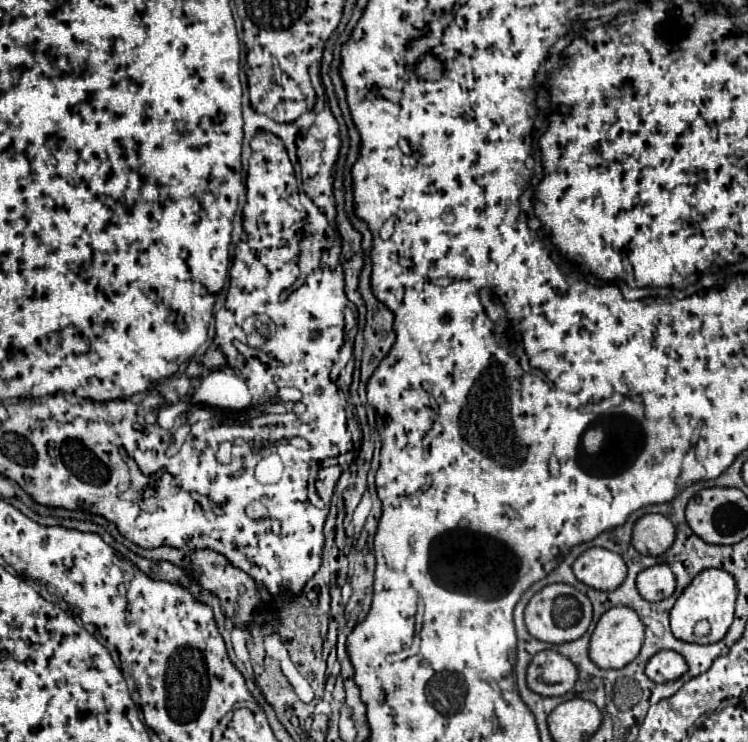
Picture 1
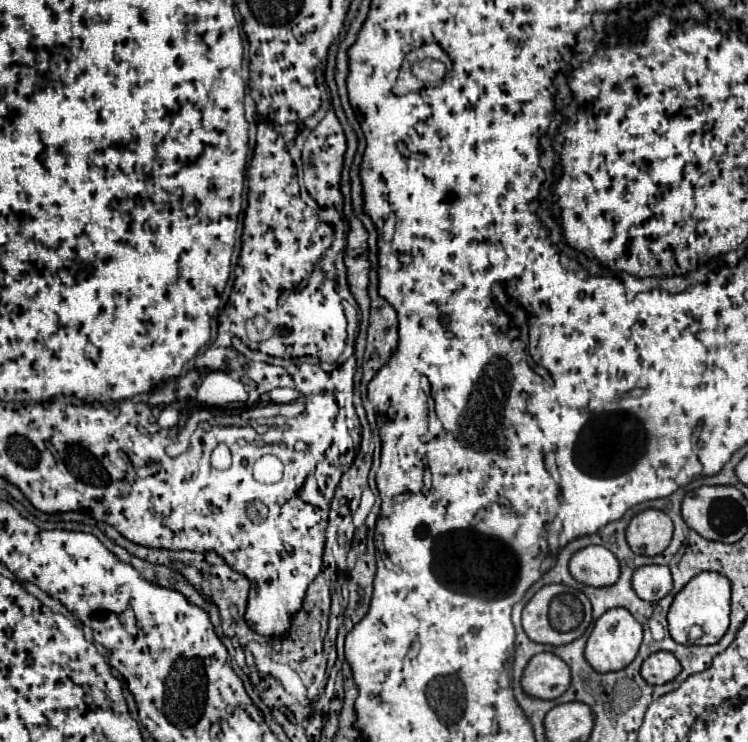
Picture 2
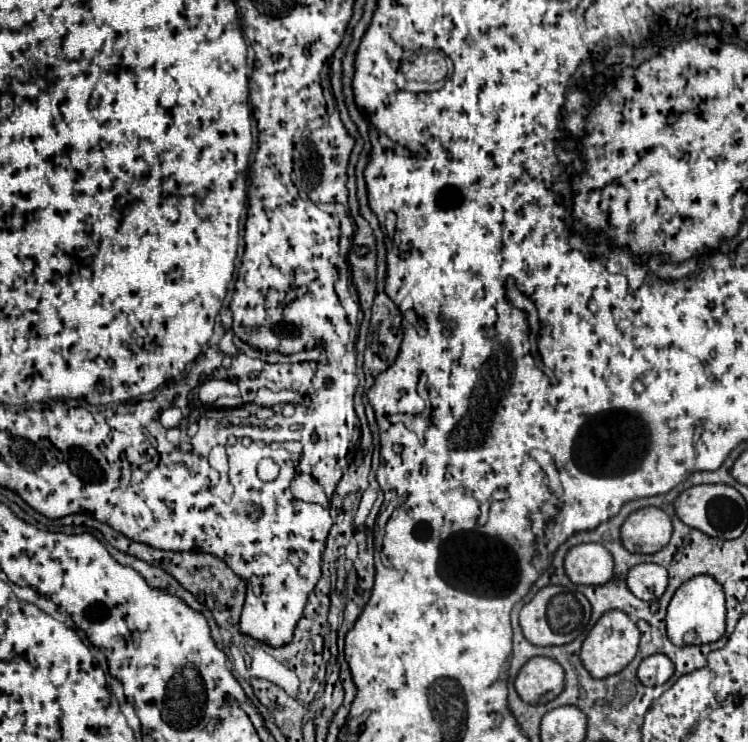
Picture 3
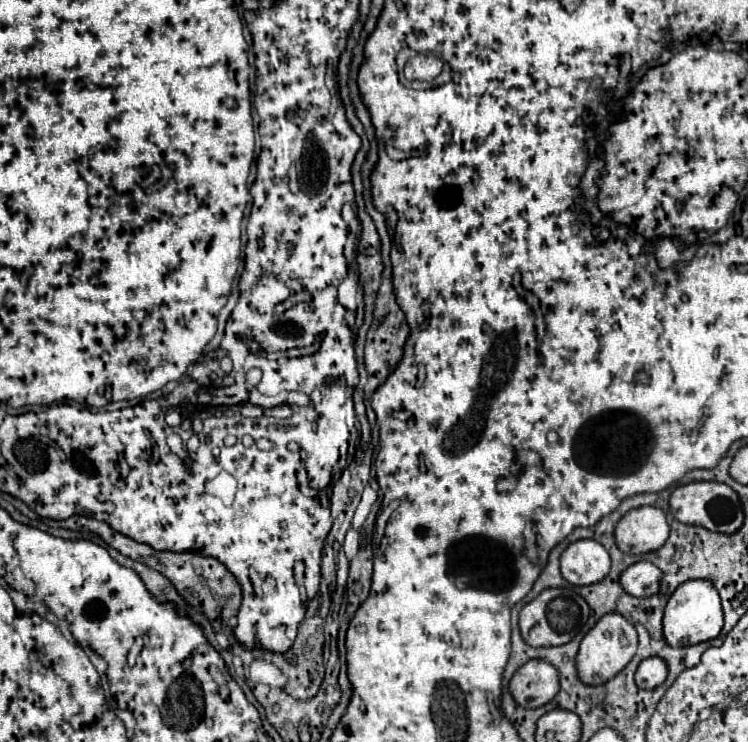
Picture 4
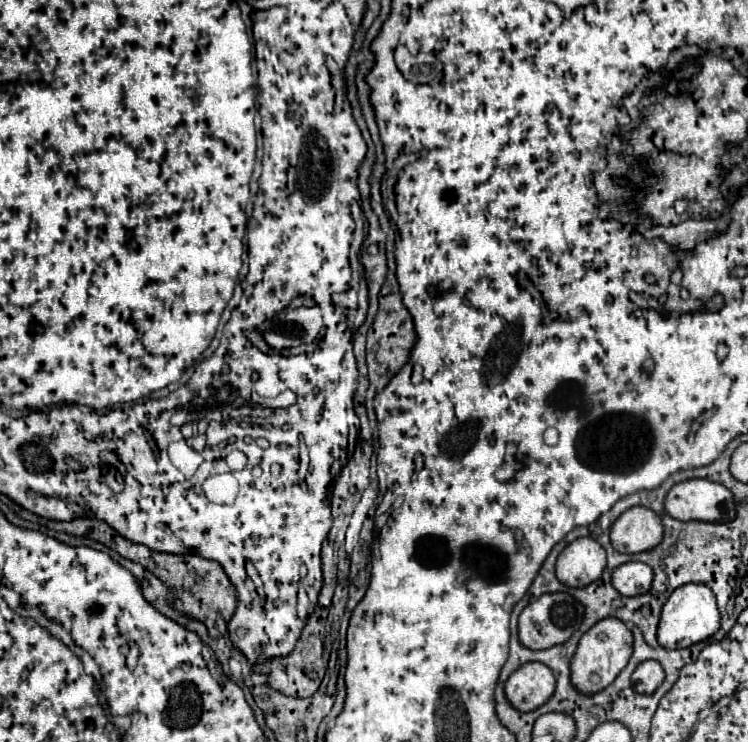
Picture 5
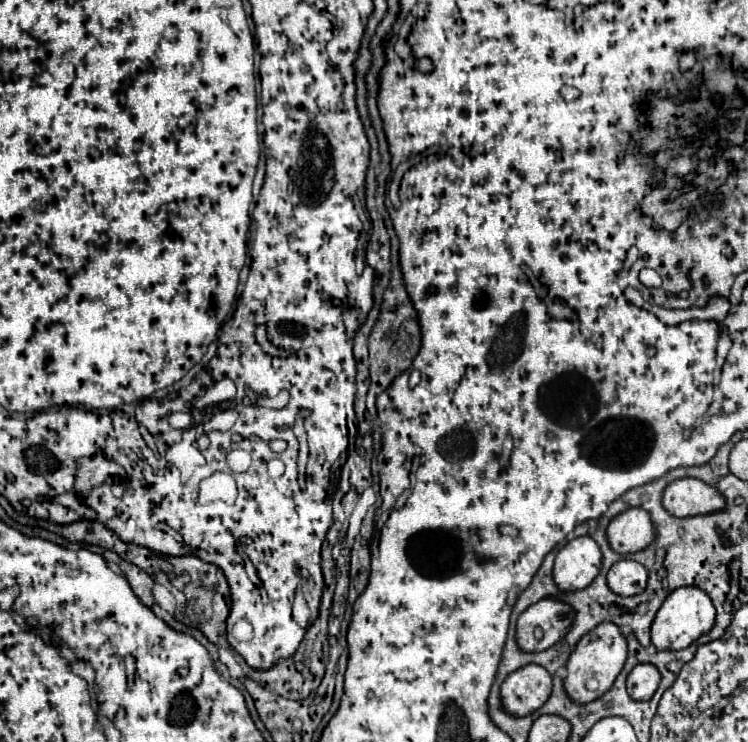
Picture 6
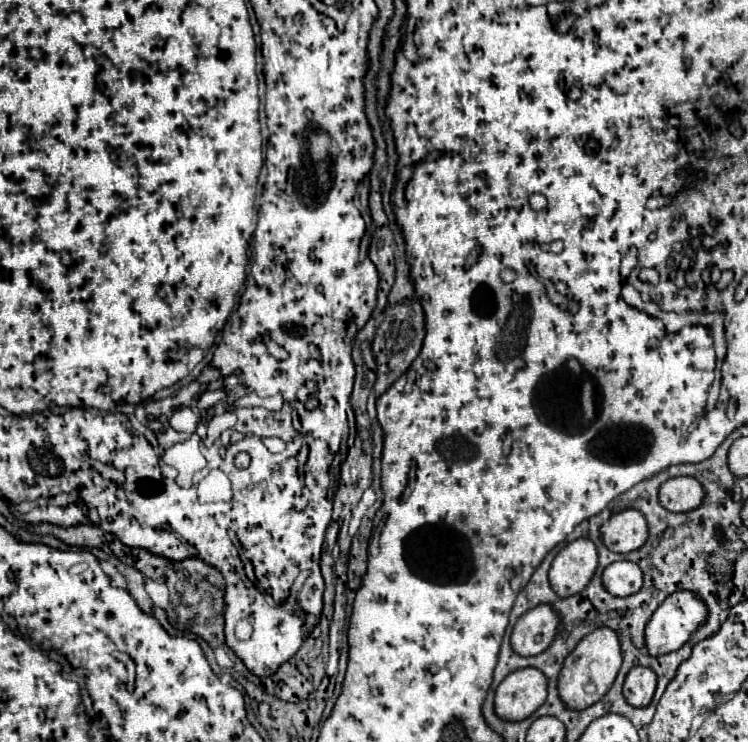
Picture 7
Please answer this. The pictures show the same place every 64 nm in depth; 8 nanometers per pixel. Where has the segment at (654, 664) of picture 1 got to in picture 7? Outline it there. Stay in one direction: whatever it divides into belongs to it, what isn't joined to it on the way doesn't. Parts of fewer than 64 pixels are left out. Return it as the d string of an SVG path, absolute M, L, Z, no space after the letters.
M632 668L624 680L624 698L634 708L644 708L650 704L656 690L656 674L650 668Z

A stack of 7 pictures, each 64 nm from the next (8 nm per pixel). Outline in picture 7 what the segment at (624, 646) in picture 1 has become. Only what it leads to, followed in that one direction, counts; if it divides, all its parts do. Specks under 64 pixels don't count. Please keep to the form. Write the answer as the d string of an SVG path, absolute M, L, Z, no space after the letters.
M598 628L596 632L584 636L580 644L564 660L558 676L558 696L564 702L564 706L570 710L584 710L596 704L610 690L620 670L620 664L622 664L622 650L616 632L612 632L610 628Z

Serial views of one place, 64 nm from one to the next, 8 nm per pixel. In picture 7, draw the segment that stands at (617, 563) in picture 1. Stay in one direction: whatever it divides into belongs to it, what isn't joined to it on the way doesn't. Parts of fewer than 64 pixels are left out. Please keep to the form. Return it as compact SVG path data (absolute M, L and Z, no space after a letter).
M578 538L566 544L556 554L548 572L550 586L560 598L574 596L576 592L586 588L596 566L598 566L596 546L588 538Z

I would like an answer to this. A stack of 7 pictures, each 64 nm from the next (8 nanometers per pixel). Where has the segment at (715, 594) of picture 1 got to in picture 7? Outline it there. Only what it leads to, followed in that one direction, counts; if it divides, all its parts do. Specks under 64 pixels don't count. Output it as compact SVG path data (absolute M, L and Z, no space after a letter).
M674 592L670 594L660 606L658 610L652 614L652 618L646 624L644 630L644 640L646 640L646 648L650 656L660 656L660 654L668 654L674 652L678 648L684 646L684 642L690 640L692 632L704 624L708 612L704 608L704 602L696 598L696 594L692 592Z

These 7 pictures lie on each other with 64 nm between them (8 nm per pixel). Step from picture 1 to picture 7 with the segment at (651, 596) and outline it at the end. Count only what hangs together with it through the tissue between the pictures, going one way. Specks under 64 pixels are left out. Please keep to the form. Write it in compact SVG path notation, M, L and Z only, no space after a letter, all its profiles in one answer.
M612 562L602 572L602 586L612 596L630 596L642 588L642 572L632 562Z

